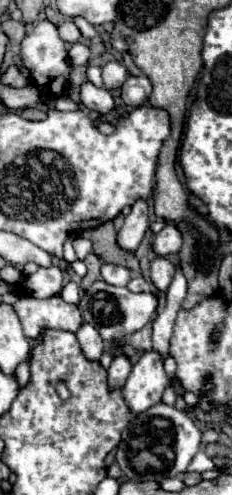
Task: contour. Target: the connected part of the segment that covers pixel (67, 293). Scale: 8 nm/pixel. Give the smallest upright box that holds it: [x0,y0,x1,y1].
[60,280,80,304]

